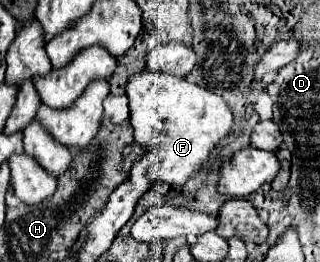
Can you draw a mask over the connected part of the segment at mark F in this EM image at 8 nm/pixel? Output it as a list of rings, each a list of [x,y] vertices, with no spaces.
[[[145,69],[139,75],[131,75],[125,95],[129,97],[129,121],[135,129],[137,143],[143,149],[157,147],[157,175],[171,185],[183,185],[209,159],[233,125],[233,113],[219,95],[159,71]]]

